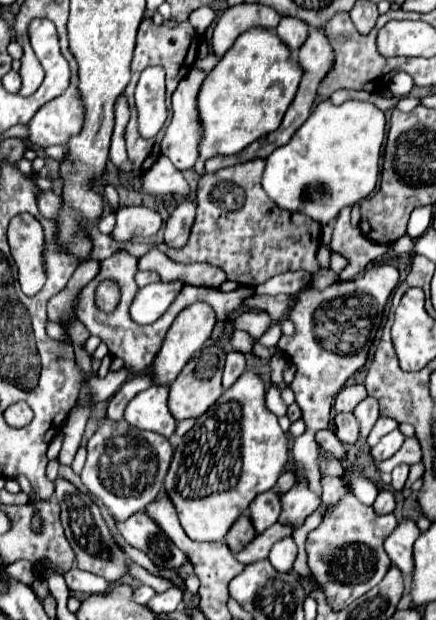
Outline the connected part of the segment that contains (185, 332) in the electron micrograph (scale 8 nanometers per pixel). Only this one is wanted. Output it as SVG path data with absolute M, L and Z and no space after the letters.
M192 303L190 307L186 307L186 311L180 311L178 317L174 319L168 335L166 335L166 341L162 345L162 349L158 351L156 359L154 359L154 383L158 385L168 385L176 379L176 375L182 371L182 367L186 365L186 361L190 361L190 357L202 349L202 345L210 339L212 335L212 329L214 329L214 323L216 323L216 315L214 315L214 309L208 305L208 303Z

